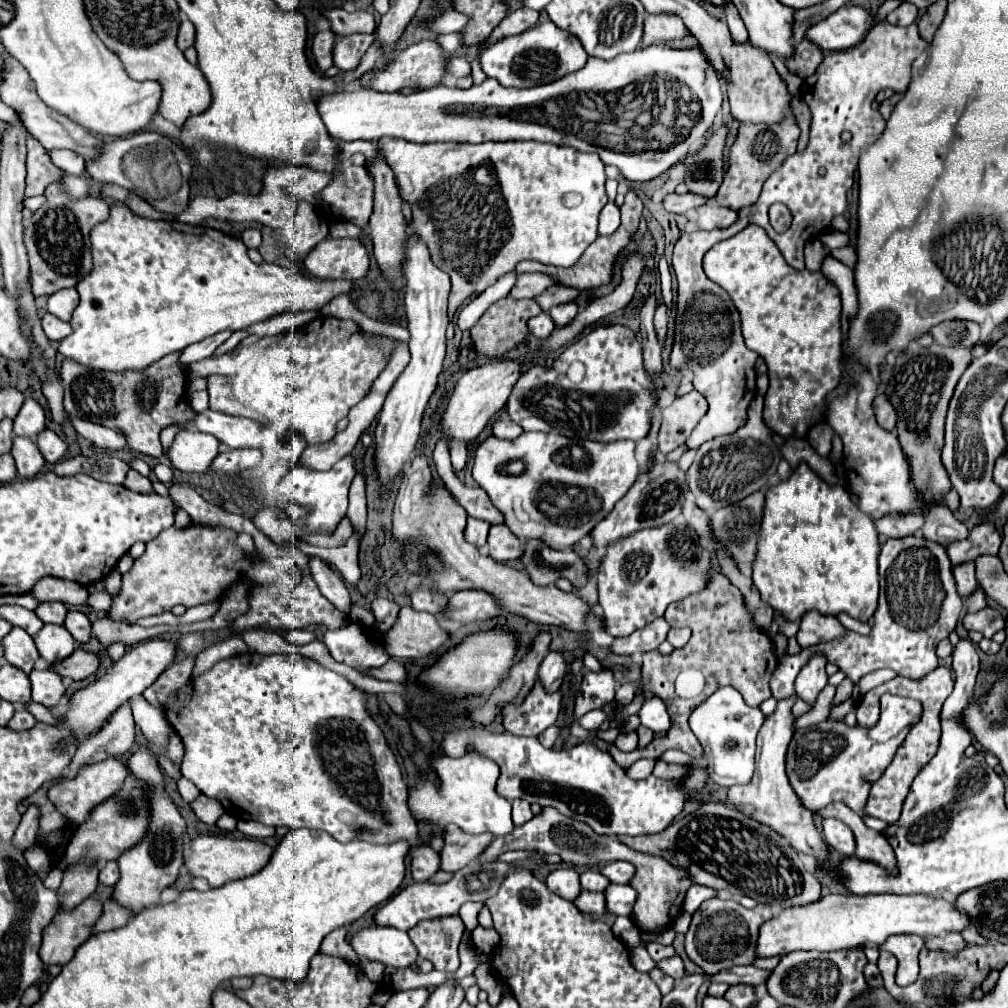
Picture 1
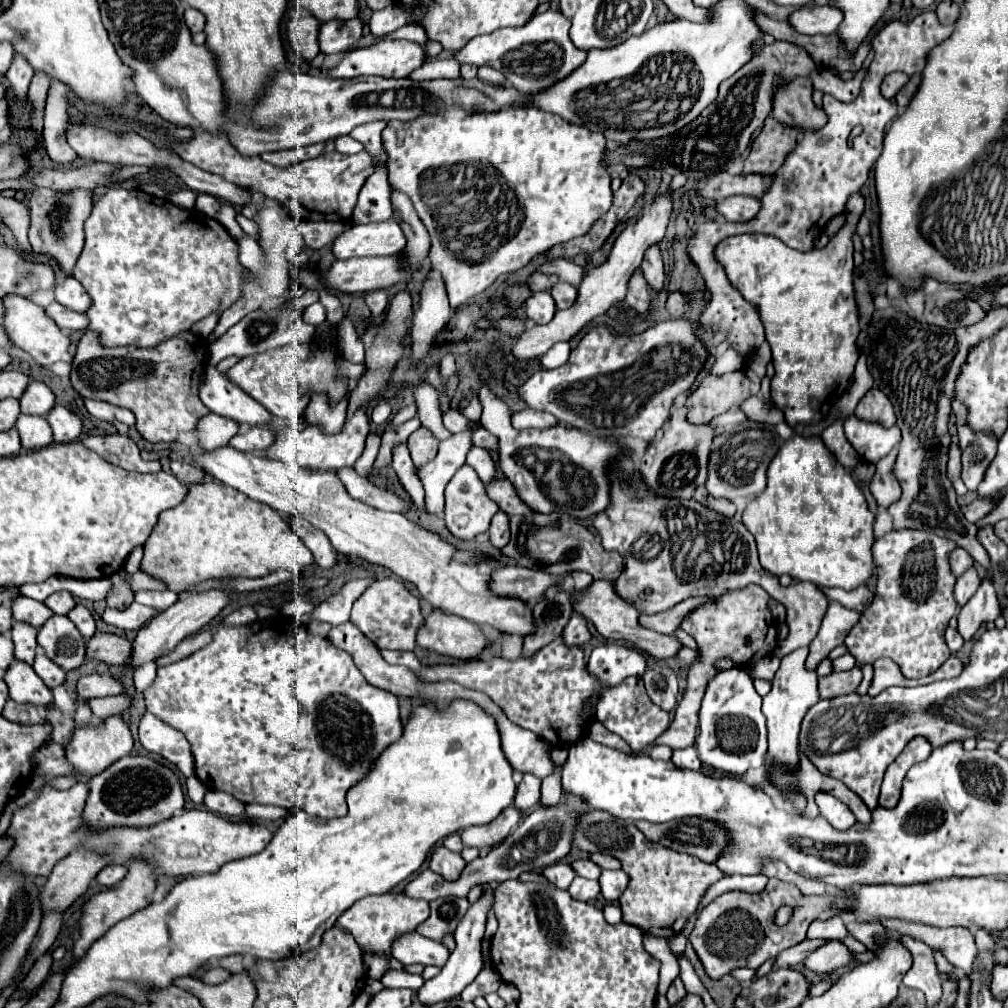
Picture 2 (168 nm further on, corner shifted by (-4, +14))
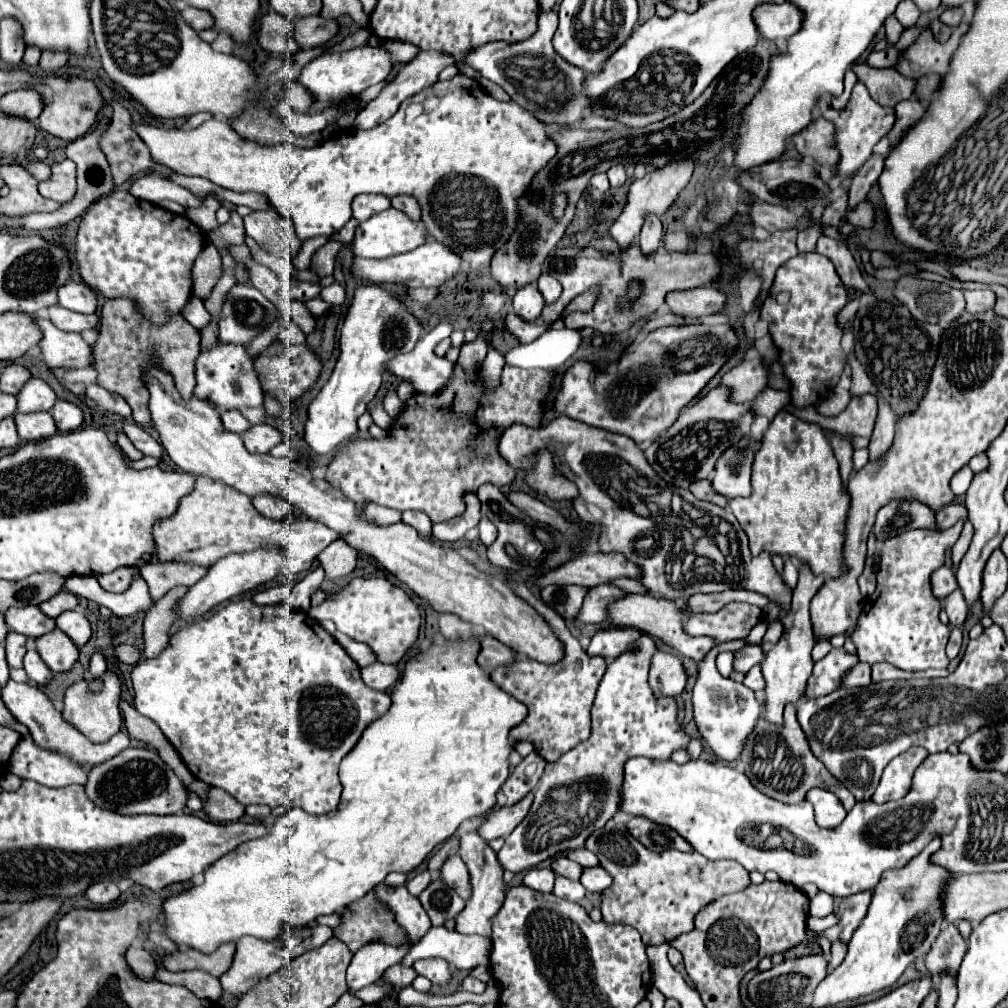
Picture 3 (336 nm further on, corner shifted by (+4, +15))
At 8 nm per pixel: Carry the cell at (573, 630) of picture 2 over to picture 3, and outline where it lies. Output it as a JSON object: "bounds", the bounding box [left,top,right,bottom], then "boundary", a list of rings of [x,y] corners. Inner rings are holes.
{"bounds":[577,584,629,622],"boundary":[[[609,584],[609,586],[595,586],[589,590],[589,596],[585,598],[585,604],[577,616],[579,622],[607,622],[609,620],[609,604],[623,600],[629,592]]]}

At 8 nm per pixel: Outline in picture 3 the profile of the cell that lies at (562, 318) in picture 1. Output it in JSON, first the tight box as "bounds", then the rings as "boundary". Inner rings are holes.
{"bounds":[539,272,561,304],"boundary":[[[547,272],[539,276],[539,292],[545,298],[545,304],[553,304],[561,296],[561,284]]]}

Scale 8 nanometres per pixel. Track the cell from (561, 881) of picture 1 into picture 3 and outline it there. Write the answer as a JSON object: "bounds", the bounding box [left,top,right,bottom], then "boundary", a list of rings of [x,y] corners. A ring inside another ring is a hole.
{"bounds":[523,866,555,892],"boundary":[[[541,866],[541,868],[531,868],[525,874],[523,884],[535,892],[551,892],[553,880],[555,880],[555,872],[549,866]]]}

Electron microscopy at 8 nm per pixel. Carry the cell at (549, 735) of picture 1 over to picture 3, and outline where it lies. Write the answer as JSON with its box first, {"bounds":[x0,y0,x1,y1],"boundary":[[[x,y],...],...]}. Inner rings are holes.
{"bounds":[587,626,641,658],"boundary":[[[613,626],[607,630],[599,630],[595,632],[595,636],[591,638],[591,644],[587,648],[589,654],[593,656],[603,656],[603,658],[617,658],[621,652],[627,650],[627,646],[631,642],[637,640],[641,632],[637,632],[635,628],[623,628],[623,626]]]}

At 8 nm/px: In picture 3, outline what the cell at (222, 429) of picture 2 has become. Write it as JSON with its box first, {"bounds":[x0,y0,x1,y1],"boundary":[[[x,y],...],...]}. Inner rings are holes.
{"bounds":[221,410,251,434],"boundary":[[[223,410],[221,420],[225,428],[229,428],[229,432],[235,432],[235,434],[243,434],[245,430],[251,428],[251,424],[237,410]]]}

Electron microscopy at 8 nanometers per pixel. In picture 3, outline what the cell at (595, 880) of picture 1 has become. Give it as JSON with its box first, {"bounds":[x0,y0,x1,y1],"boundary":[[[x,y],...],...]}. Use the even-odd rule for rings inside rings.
{"bounds":[551,856,581,880],"boundary":[[[565,856],[555,858],[555,860],[551,862],[551,870],[553,870],[555,874],[559,874],[559,876],[569,878],[569,880],[579,880],[579,876],[581,876],[581,866],[579,866],[577,862],[565,858]]]}

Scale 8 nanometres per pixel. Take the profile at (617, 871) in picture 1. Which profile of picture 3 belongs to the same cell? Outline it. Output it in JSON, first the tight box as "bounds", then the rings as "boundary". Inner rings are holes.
{"bounds":[567,848,599,866],"boundary":[[[585,848],[567,852],[567,858],[573,860],[573,862],[577,862],[577,864],[581,864],[581,866],[597,866],[597,864],[599,864],[597,856],[593,856],[593,852],[589,852],[589,850],[585,850]]]}

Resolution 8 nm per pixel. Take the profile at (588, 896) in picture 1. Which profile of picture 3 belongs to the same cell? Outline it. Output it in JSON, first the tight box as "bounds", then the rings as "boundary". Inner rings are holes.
{"bounds":[553,876,585,902],"boundary":[[[557,876],[553,894],[565,900],[571,900],[571,902],[579,902],[585,896],[585,888],[577,880],[567,880],[563,876]]]}

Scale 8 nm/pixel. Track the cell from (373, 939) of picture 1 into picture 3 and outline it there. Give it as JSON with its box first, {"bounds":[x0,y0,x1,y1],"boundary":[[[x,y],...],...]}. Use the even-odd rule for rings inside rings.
{"bounds":[413,960,453,986],"boundary":[[[417,960],[417,964],[413,964],[415,972],[419,976],[429,978],[435,986],[447,986],[453,978],[449,964],[445,964],[445,960]]]}

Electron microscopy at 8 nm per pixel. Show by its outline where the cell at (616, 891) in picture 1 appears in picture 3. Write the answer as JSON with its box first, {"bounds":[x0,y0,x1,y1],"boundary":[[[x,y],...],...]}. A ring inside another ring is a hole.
{"bounds":[579,866,611,894],"boundary":[[[595,866],[595,868],[583,868],[579,882],[585,886],[587,892],[597,892],[597,894],[599,894],[601,890],[609,888],[611,876],[609,876],[601,866]]]}

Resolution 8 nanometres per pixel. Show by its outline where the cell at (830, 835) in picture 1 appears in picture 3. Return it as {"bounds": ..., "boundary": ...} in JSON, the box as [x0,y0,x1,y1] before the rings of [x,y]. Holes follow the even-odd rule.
{"bounds":[807,788,847,828],"boundary":[[[813,788],[807,792],[807,800],[815,806],[817,824],[821,824],[823,828],[835,828],[847,814],[841,800],[829,790]]]}

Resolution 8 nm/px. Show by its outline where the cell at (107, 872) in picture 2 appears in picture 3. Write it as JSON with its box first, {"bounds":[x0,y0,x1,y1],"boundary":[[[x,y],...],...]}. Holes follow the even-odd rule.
{"bounds":[85,880,121,906],"boundary":[[[105,880],[105,882],[97,882],[97,884],[89,886],[87,892],[85,892],[85,896],[89,898],[89,902],[93,902],[97,906],[107,906],[107,904],[115,902],[121,896],[121,892],[119,892],[117,884]]]}

